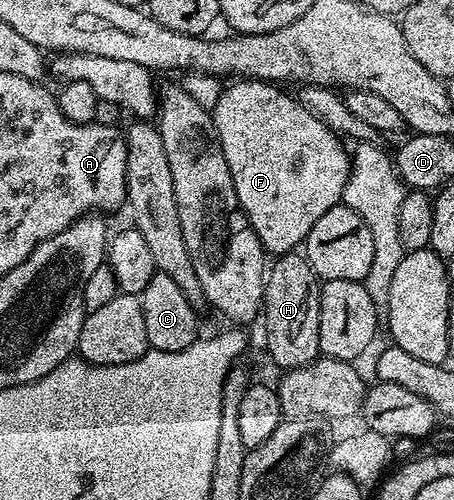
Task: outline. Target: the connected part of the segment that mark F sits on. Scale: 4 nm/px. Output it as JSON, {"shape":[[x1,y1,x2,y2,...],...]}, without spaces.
{"shape":[[239,79,224,88,213,110,215,130,229,163,239,206,261,239,264,250,271,255,290,253,306,242,313,223,342,202,351,169,351,157,348,150,343,150,344,142,338,133,283,89,286,88,269,81]]}

